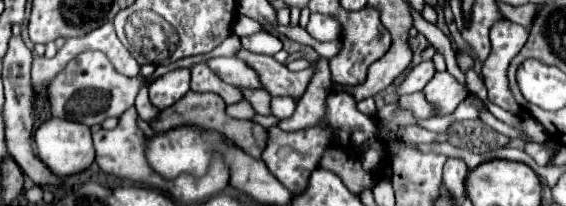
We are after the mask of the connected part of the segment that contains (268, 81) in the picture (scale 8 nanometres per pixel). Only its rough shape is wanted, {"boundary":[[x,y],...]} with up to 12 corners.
{"boundary":[[240,48],[244,60],[270,96],[304,94],[314,68],[290,72],[272,56]]}

